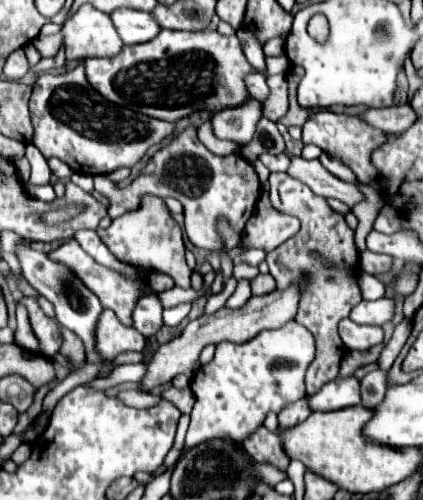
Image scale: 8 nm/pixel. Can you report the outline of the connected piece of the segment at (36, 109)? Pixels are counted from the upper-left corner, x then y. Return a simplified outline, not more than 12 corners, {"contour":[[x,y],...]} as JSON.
{"contour":[[40,75],[32,143],[76,173],[134,167],[176,129]]}

